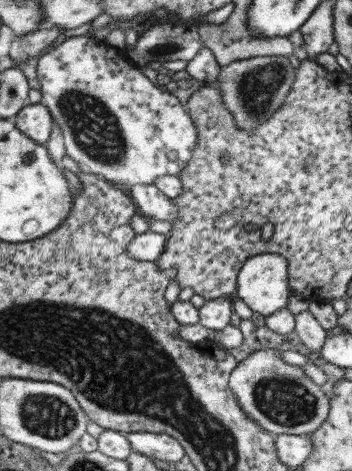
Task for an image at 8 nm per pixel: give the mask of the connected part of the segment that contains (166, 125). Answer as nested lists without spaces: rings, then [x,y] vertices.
[[[92,35],[73,36],[66,38],[62,43],[59,43],[56,47],[51,47],[48,53],[41,55],[37,61],[37,77],[40,83],[40,92],[42,99],[40,103],[44,103],[46,108],[49,109],[52,114],[52,120],[54,124],[58,124],[58,128],[62,130],[62,136],[64,136],[64,147],[68,157],[71,157],[84,165],[86,169],[90,169],[90,173],[101,176],[105,180],[108,180],[113,185],[121,186],[125,185],[138,185],[138,184],[154,184],[154,181],[164,177],[166,175],[180,175],[180,171],[188,165],[192,153],[194,153],[194,147],[196,145],[196,139],[198,139],[198,132],[196,132],[196,126],[190,117],[190,114],[186,112],[184,105],[180,103],[178,97],[174,96],[170,92],[163,92],[158,86],[152,84],[152,81],[143,74],[142,66],[135,65],[128,59],[128,55],[124,53],[124,49],[116,49],[114,46],[110,46],[104,41],[98,40]]]

